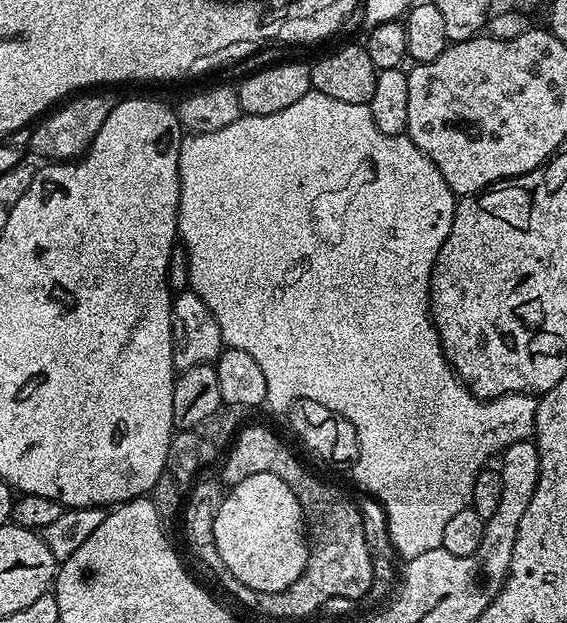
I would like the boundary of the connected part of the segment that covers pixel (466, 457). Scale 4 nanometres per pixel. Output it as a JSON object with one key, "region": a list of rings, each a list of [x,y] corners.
{"region":[[[313,90],[308,91],[306,97],[302,97],[302,101],[294,101],[294,104],[290,105],[289,108],[282,109],[281,113],[243,114],[238,121],[226,125],[226,129],[218,129],[214,133],[202,133],[201,135],[189,134],[180,144],[178,169],[180,170],[180,212],[178,213],[176,229],[179,242],[184,250],[188,252],[188,286],[198,297],[202,297],[202,301],[206,301],[206,309],[210,309],[210,313],[214,313],[214,321],[218,321],[218,329],[222,333],[225,344],[234,349],[242,349],[242,353],[250,353],[250,357],[254,357],[254,361],[258,361],[263,375],[266,376],[266,397],[264,402],[267,410],[287,412],[292,404],[299,399],[305,399],[306,401],[318,401],[318,405],[326,405],[326,409],[334,409],[334,413],[346,417],[350,421],[350,425],[354,425],[356,436],[360,442],[358,445],[358,457],[356,462],[351,464],[350,471],[352,471],[357,485],[364,490],[364,493],[367,493],[371,498],[377,499],[382,505],[382,509],[388,518],[388,532],[392,538],[392,543],[396,546],[397,556],[401,560],[407,561],[418,557],[418,553],[426,553],[430,549],[439,547],[442,541],[442,532],[446,530],[446,521],[450,521],[450,517],[454,517],[454,513],[458,513],[462,508],[471,504],[472,494],[474,493],[474,481],[476,476],[489,466],[488,458],[491,455],[493,457],[499,456],[509,445],[527,439],[535,432],[536,404],[538,402],[535,394],[499,395],[496,399],[480,399],[472,394],[471,389],[467,385],[460,382],[460,378],[456,376],[456,372],[448,364],[448,358],[444,356],[444,350],[440,344],[436,326],[432,323],[432,311],[428,307],[428,290],[432,284],[434,261],[438,257],[446,237],[450,237],[450,225],[454,225],[454,213],[456,212],[456,204],[458,202],[458,196],[450,189],[450,185],[446,185],[446,177],[442,177],[442,173],[438,173],[434,161],[430,161],[430,157],[426,157],[426,153],[422,153],[418,149],[418,145],[414,145],[414,141],[409,139],[407,134],[387,136],[386,133],[382,133],[375,125],[368,105],[362,103],[351,105],[351,103],[346,101],[334,101],[330,97],[326,97],[326,93],[318,93]]]}

